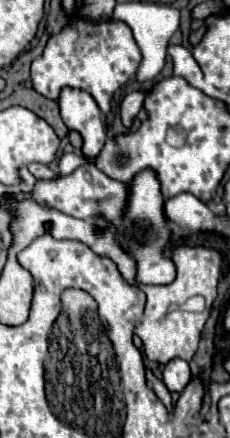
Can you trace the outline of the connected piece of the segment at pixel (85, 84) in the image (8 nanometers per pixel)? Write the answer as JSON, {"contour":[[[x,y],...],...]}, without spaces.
{"contour":[[[74,17],[58,35],[50,37],[40,59],[32,63],[34,89],[46,99],[56,99],[62,87],[76,87],[94,97],[98,107],[108,113],[114,91],[136,73],[140,51],[132,31],[120,21],[84,21]]]}

